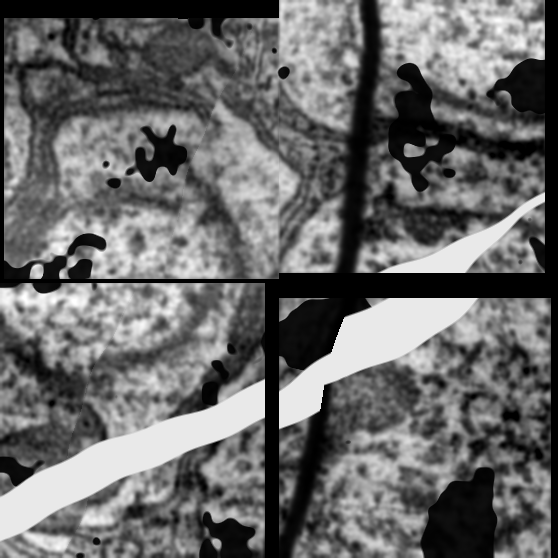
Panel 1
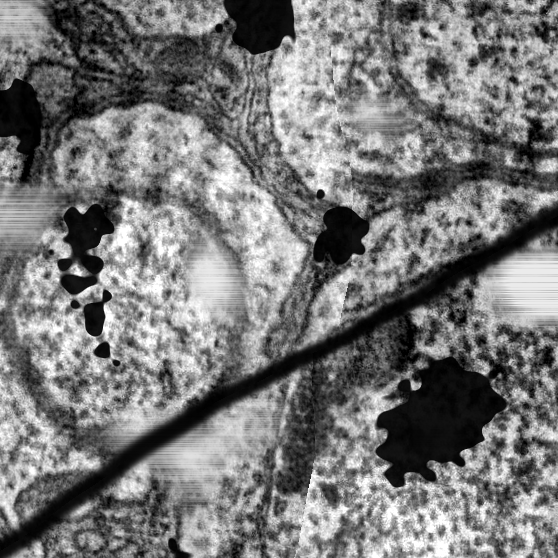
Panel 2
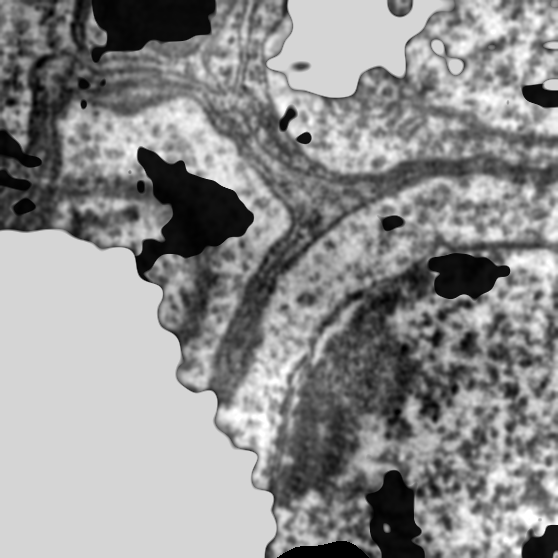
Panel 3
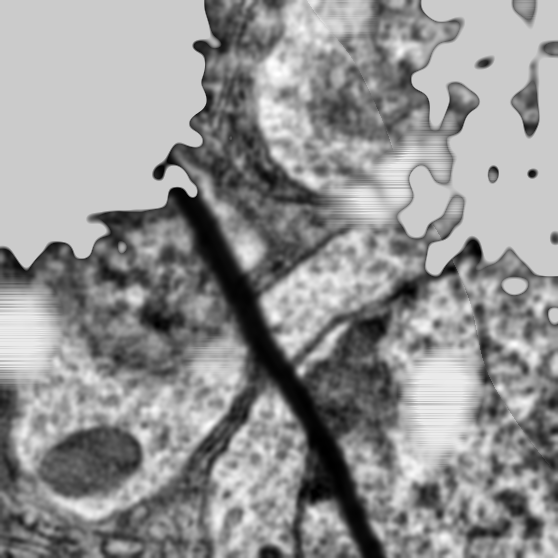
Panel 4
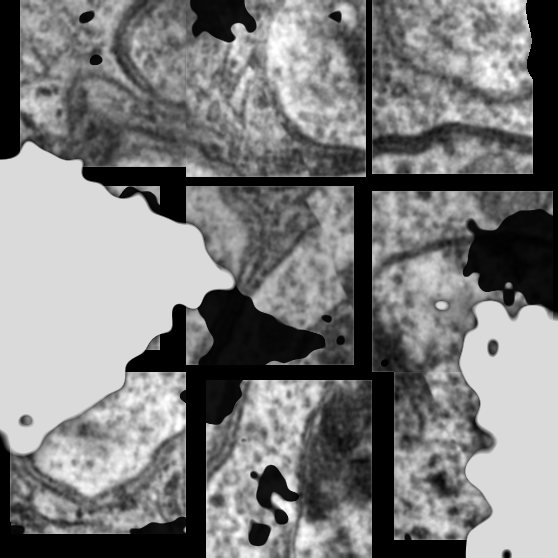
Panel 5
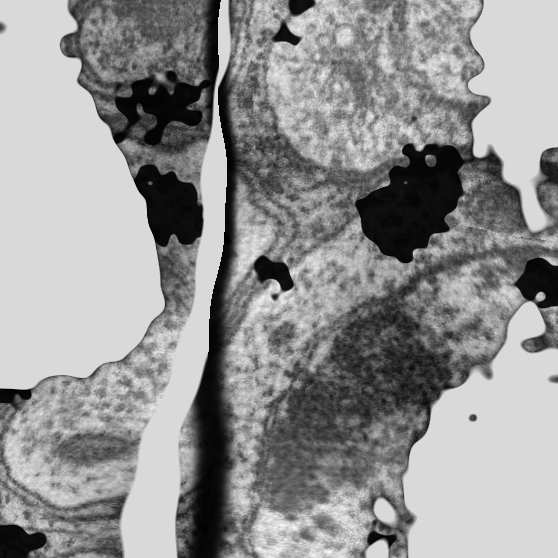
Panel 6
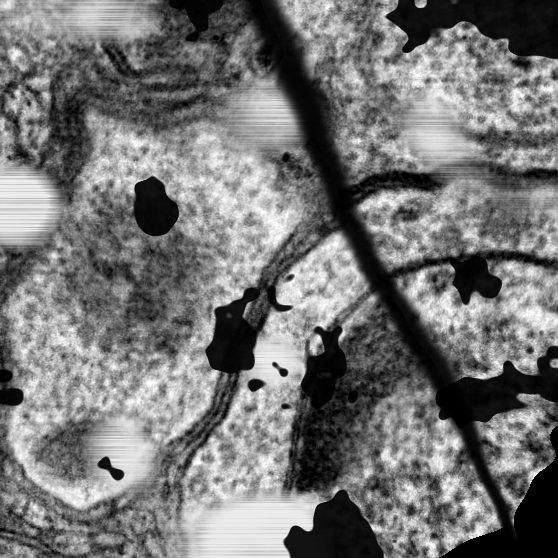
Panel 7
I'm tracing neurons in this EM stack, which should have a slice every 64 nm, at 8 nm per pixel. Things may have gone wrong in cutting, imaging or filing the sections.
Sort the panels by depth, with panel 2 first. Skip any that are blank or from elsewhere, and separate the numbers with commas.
2, 1, 3, 4, 7, 6, 5

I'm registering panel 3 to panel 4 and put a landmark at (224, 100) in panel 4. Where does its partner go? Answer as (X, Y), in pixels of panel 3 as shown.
(242, 74)

